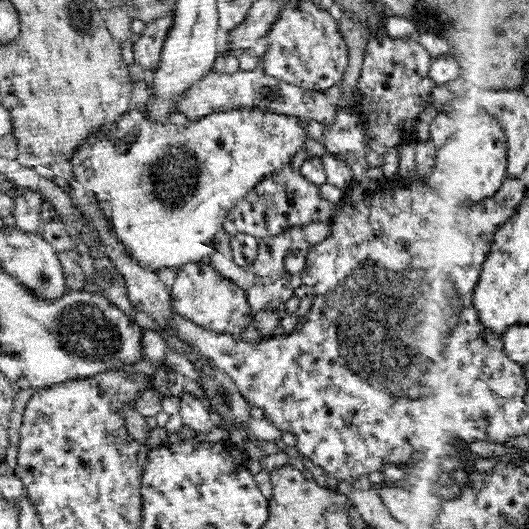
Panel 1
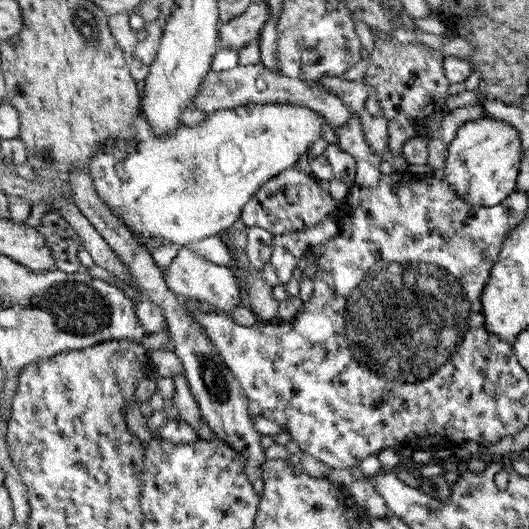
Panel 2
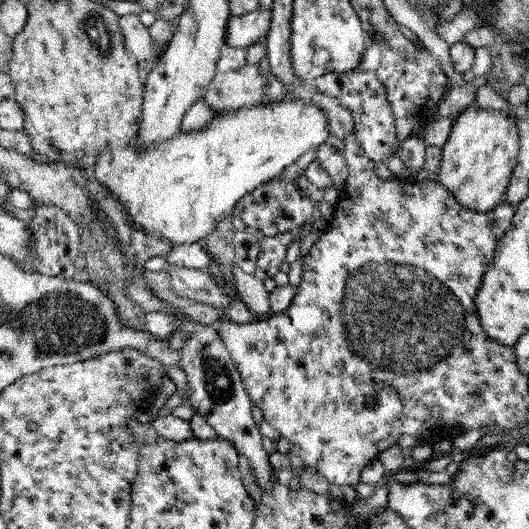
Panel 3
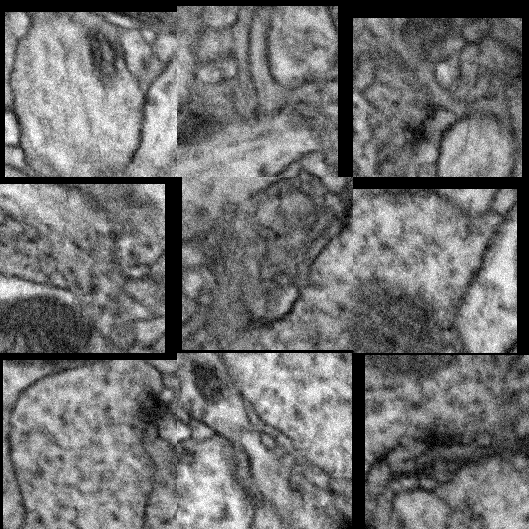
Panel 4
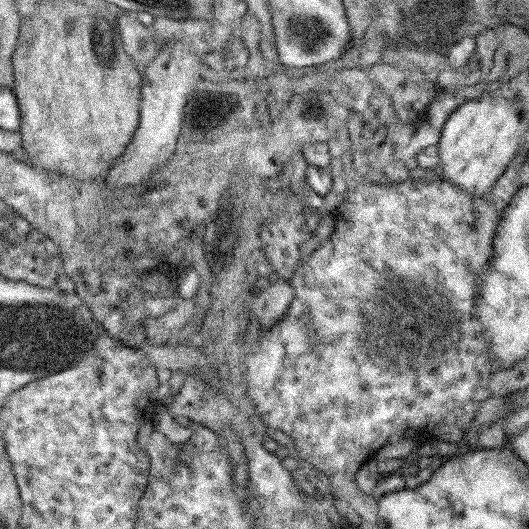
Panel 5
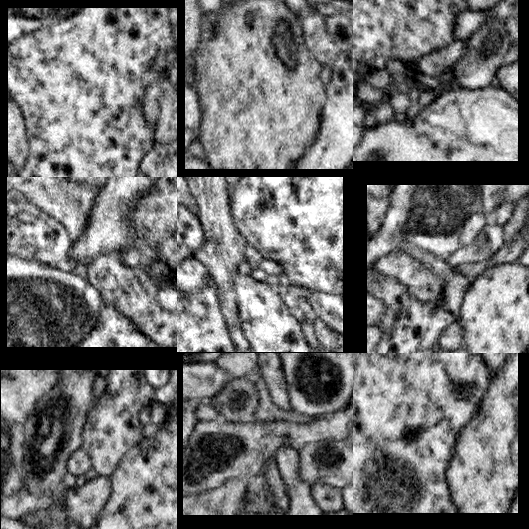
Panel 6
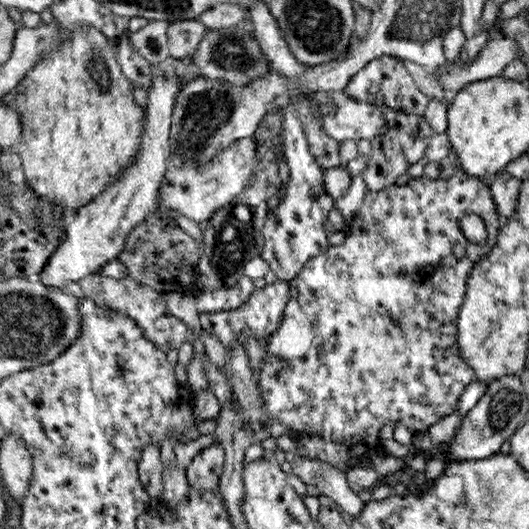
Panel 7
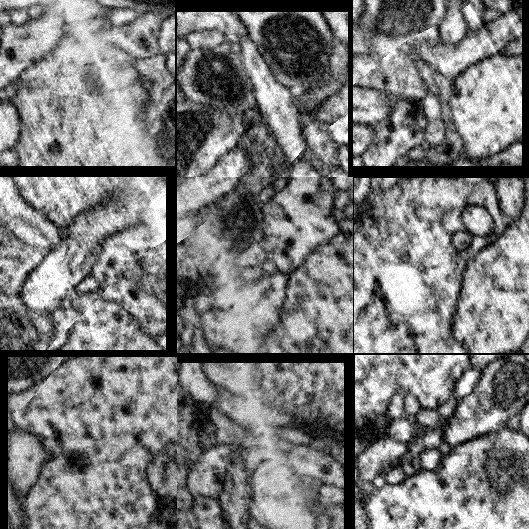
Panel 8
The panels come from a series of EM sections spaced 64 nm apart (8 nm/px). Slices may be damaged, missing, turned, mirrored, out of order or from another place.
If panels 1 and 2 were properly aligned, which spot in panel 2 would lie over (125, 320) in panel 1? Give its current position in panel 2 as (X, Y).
(119, 297)

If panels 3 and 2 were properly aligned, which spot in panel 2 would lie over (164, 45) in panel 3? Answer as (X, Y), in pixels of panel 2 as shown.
(151, 50)

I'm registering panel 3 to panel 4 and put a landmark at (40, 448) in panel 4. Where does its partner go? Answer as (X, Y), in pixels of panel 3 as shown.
(19, 433)

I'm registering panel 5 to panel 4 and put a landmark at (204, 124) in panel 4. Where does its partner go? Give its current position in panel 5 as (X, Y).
(219, 110)

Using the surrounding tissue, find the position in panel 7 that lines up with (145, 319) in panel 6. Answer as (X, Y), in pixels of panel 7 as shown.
(144, 324)

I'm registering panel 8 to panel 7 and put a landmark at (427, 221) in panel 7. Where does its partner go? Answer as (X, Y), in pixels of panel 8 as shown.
(433, 212)

